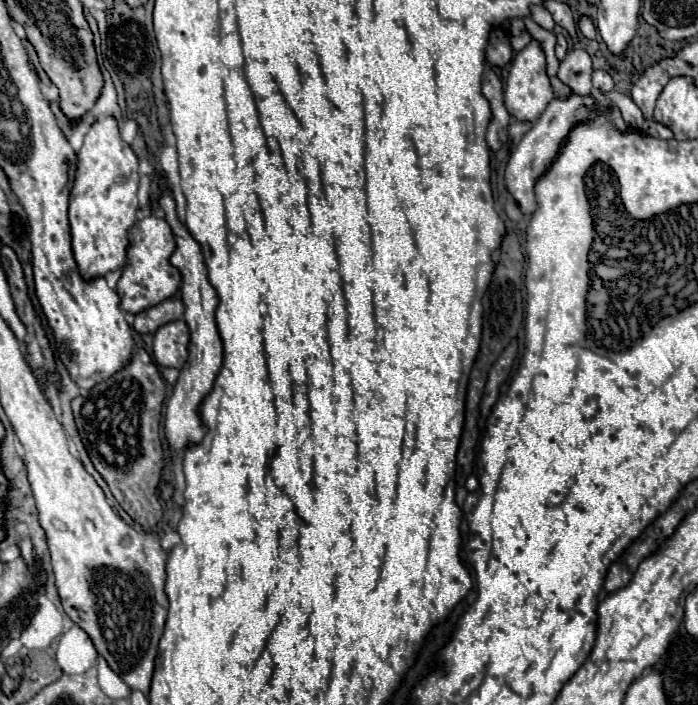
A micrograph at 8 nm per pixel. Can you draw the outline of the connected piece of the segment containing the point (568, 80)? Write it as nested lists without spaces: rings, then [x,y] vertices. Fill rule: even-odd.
[[[570,50],[560,62],[558,78],[580,96],[592,94],[592,60],[586,50]]]

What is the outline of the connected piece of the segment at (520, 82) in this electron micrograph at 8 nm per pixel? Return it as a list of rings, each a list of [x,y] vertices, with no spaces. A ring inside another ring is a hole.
[[[532,40],[522,52],[516,52],[514,58],[512,58],[512,66],[510,66],[508,80],[506,80],[506,90],[504,90],[506,110],[510,112],[512,118],[516,118],[520,122],[534,122],[542,116],[542,112],[546,110],[546,106],[552,98],[554,98],[554,94],[552,94],[550,80],[546,76],[544,52],[542,52],[540,44]]]

